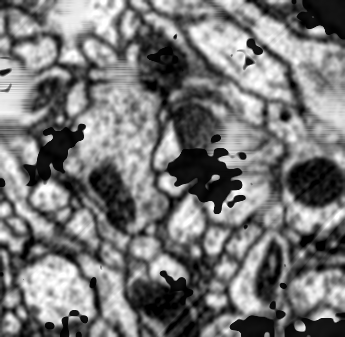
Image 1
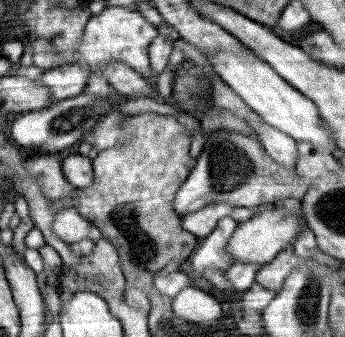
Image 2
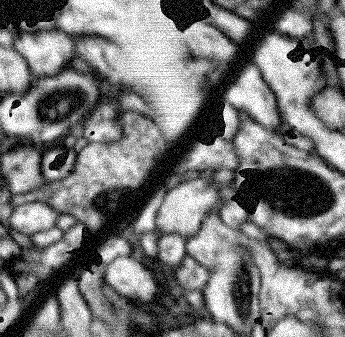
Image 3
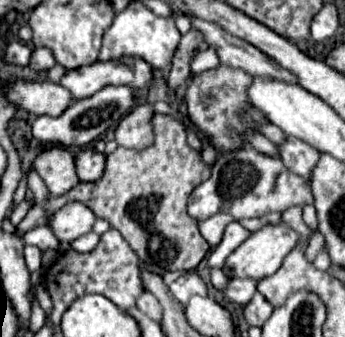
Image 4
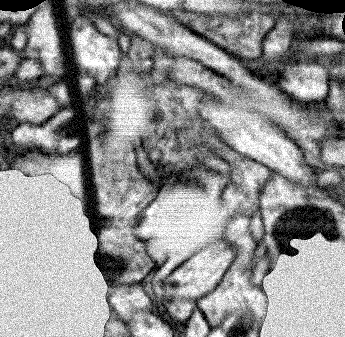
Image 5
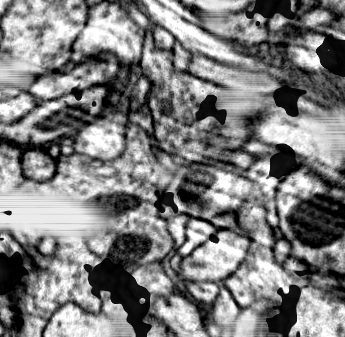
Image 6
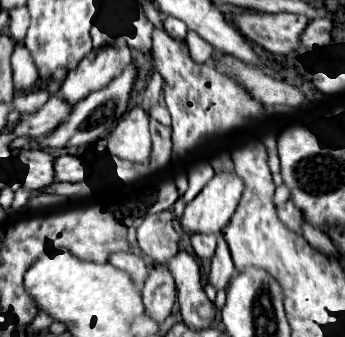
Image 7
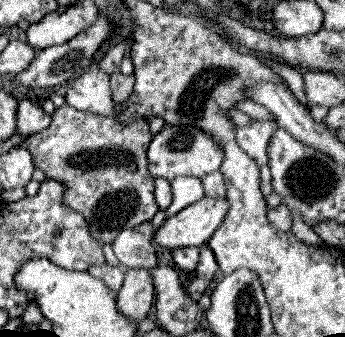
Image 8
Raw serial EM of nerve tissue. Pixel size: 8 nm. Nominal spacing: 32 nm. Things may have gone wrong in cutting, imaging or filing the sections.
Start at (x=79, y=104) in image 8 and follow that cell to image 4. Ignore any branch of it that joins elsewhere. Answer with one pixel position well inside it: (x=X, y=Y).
(x=137, y=132)

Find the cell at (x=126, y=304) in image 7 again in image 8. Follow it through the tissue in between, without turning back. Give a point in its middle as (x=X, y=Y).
(x=85, y=316)

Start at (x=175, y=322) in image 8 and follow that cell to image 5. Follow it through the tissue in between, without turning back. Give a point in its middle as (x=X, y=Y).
(x=155, y=335)

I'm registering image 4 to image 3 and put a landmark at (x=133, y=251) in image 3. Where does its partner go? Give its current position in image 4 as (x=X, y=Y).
(x=206, y=290)

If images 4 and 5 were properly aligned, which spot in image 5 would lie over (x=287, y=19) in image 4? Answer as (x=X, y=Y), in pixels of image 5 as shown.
(x=238, y=37)

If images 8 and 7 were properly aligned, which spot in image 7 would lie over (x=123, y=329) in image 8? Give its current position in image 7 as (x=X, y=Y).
(x=150, y=323)

